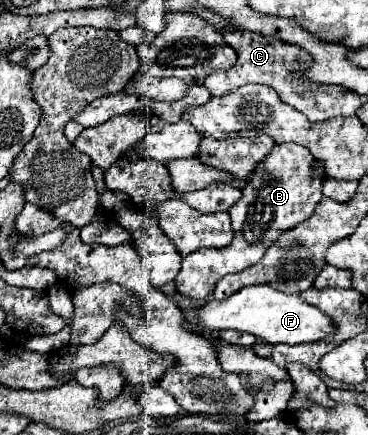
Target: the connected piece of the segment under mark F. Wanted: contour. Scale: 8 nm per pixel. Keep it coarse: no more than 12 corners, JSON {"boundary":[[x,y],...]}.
{"boundary":[[268,284],[198,310],[204,330],[270,344],[318,342],[332,318]]}

